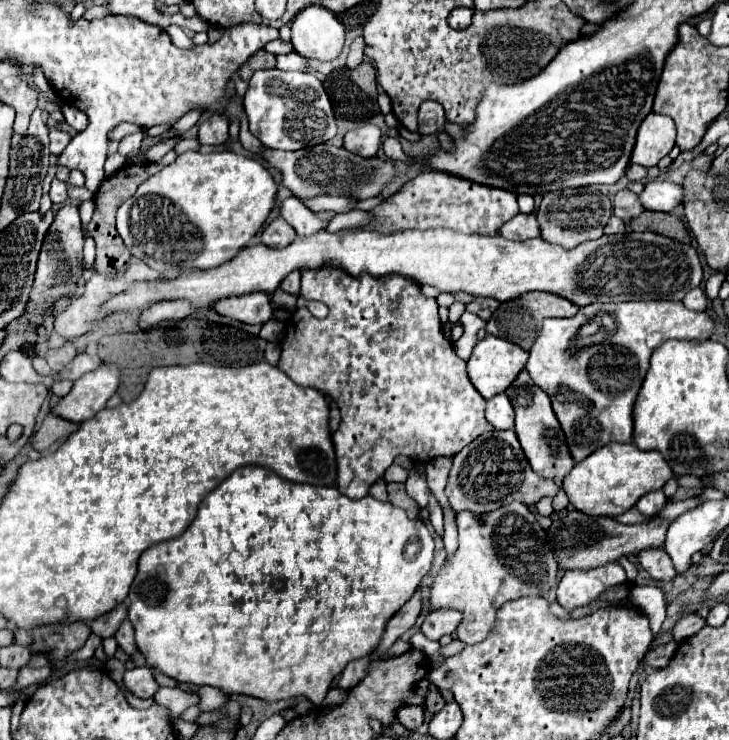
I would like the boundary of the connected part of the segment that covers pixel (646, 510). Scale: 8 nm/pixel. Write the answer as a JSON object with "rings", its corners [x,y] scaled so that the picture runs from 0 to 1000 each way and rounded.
{"rings":[[[894,664],[894,666],[883,669],[883,672],[872,680],[872,688],[875,688],[881,696],[894,699],[894,696],[903,696],[911,682],[914,682],[911,666],[908,666],[908,664]]]}

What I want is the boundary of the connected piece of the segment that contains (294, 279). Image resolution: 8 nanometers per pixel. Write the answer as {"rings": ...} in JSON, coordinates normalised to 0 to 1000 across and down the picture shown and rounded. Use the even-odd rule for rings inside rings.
{"rings":[[[401,366],[395,372],[395,377],[390,382],[384,382],[384,391],[390,391],[392,396],[409,399],[412,396],[412,366]]]}

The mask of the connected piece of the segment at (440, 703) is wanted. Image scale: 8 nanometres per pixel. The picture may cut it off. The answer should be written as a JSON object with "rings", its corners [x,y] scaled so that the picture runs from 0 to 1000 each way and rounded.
{"rings":[[[590,931],[587,939],[584,939],[584,947],[582,947],[582,955],[595,966],[595,964],[601,964],[609,953],[612,953],[612,947],[606,945],[604,934],[601,934],[601,931]]]}

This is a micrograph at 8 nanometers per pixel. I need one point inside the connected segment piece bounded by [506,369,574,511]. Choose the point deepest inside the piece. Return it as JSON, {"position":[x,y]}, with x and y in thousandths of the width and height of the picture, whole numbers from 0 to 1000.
{"position":[739,584]}

